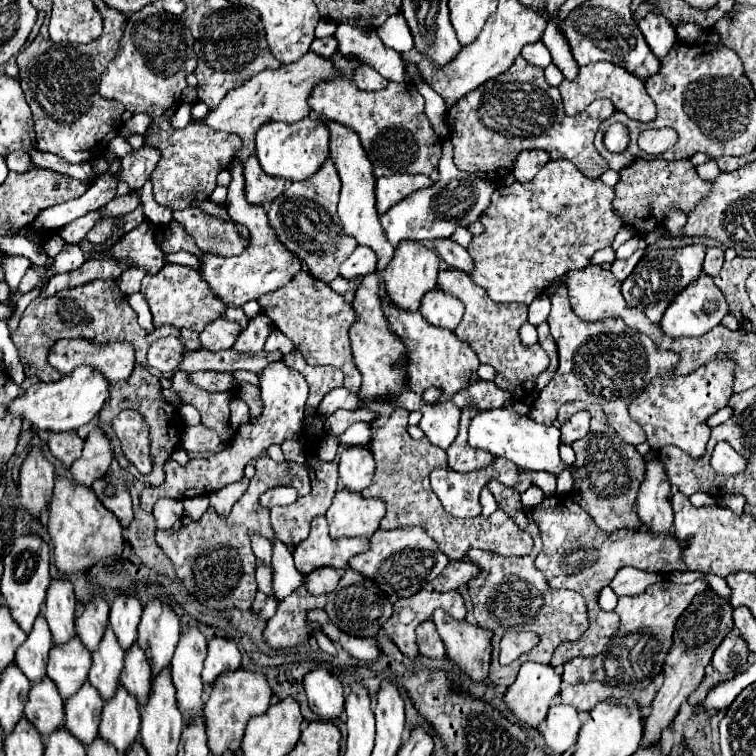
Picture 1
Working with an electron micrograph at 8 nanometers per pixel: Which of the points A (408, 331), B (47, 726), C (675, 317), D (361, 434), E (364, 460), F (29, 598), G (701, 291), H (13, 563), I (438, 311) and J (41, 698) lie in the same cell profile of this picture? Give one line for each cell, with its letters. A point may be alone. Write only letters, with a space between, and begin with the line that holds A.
A
B J
C G
D
E
F H
I

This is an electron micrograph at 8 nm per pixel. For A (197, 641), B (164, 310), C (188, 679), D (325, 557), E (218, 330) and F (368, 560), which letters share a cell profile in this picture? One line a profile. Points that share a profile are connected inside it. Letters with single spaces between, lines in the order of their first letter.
A C
B
D
E
F

